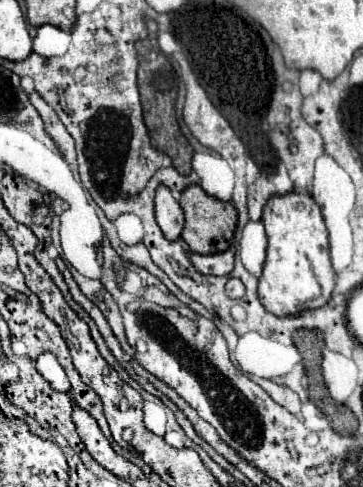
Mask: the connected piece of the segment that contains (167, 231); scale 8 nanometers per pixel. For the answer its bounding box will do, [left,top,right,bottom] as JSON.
[156,186,184,242]

